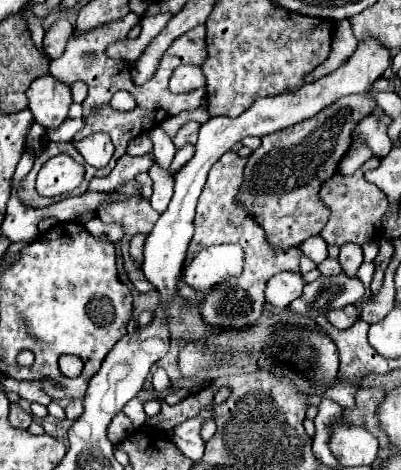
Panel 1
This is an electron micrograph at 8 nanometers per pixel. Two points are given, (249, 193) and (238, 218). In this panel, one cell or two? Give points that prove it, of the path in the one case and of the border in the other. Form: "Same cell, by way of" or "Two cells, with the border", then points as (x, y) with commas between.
Two cells, with the border (243, 175), (243, 183), (239, 193), (236, 195), (235, 202), (247, 210), (253, 217), (253, 220), (256, 220), (256, 223), (258, 223)

